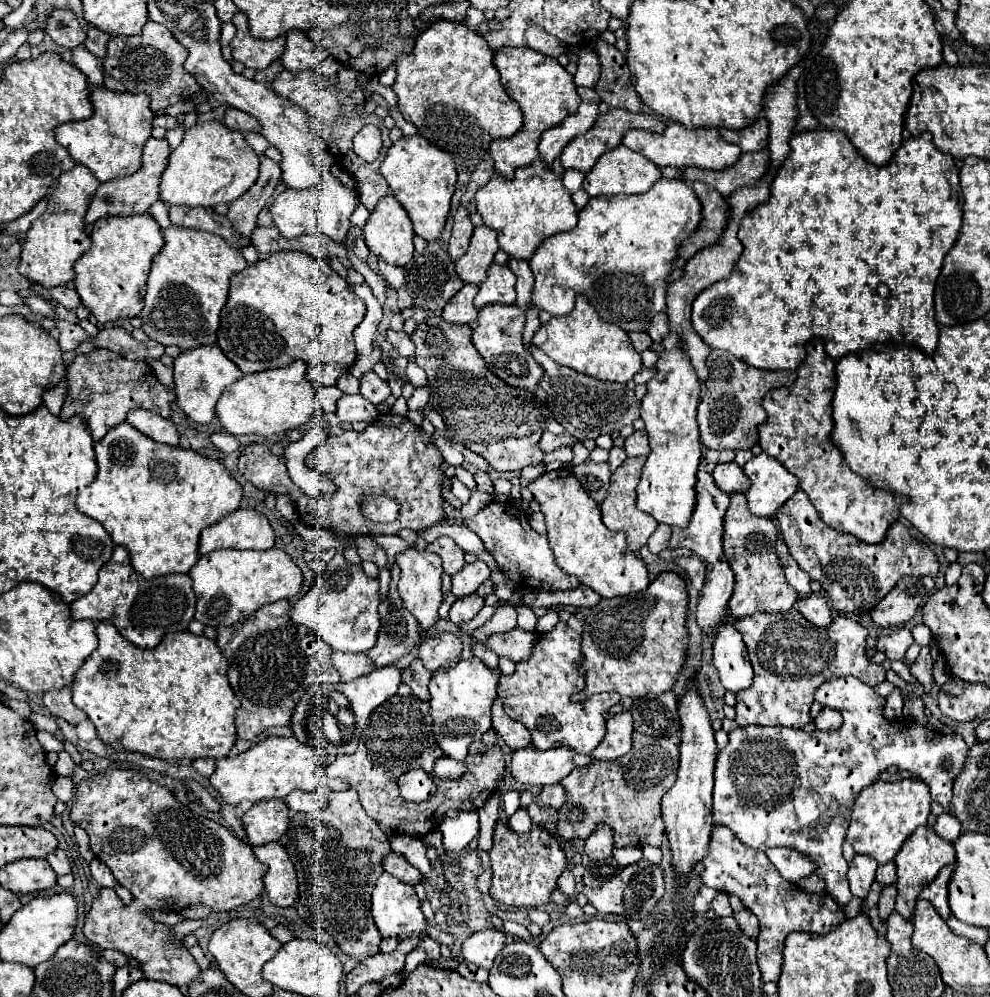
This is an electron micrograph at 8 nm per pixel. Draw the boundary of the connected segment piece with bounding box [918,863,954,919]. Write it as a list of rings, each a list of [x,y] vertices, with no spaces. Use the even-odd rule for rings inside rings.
[[[954,863],[940,869],[938,877],[918,895],[919,899],[926,899],[930,901],[936,911],[940,913],[942,919],[948,919],[950,917],[950,907],[948,907],[948,881],[952,877],[952,871],[954,871]]]

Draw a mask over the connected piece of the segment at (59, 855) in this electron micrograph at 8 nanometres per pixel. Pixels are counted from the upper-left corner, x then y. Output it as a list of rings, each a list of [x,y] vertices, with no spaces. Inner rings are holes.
[[[62,849],[52,851],[52,853],[46,857],[46,861],[48,861],[50,867],[56,871],[56,875],[66,875],[66,873],[70,873],[70,863],[68,863],[68,857],[66,857],[66,853],[64,853]]]

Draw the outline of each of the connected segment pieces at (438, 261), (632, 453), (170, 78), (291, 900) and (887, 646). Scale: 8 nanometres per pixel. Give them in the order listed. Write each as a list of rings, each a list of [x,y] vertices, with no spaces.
[[[428,243],[424,253],[416,253],[414,259],[404,267],[404,271],[406,271],[406,287],[404,289],[414,299],[414,305],[418,309],[442,311],[444,305],[452,299],[452,295],[456,291],[460,291],[460,287],[464,285],[464,281],[460,281],[460,277],[456,275],[454,261],[450,259],[450,255],[434,243]]]
[[[634,431],[630,437],[626,437],[624,439],[624,449],[626,449],[628,457],[640,457],[640,455],[646,457],[650,453],[646,431]]]
[[[148,21],[142,35],[136,37],[112,37],[108,41],[108,53],[104,57],[104,69],[118,81],[122,81],[128,93],[146,93],[150,97],[150,109],[162,113],[164,107],[174,105],[198,91],[200,83],[184,71],[182,63],[188,57],[188,49],[178,43],[170,29],[160,23]]]
[[[268,843],[254,847],[254,855],[260,863],[268,865],[264,883],[270,901],[278,907],[294,905],[298,899],[298,881],[286,849],[280,843]]]
[[[900,627],[890,635],[884,635],[876,641],[876,651],[882,651],[888,661],[900,661],[906,655],[906,649],[912,645],[912,633],[908,627]]]

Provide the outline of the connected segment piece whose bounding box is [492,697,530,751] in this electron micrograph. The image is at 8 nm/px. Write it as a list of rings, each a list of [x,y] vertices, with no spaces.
[[[500,697],[496,699],[496,705],[492,705],[492,727],[498,731],[498,735],[504,739],[504,743],[512,751],[530,747],[530,733],[528,733],[528,729],[524,729],[524,725],[520,725],[518,721],[512,721],[504,713]]]

